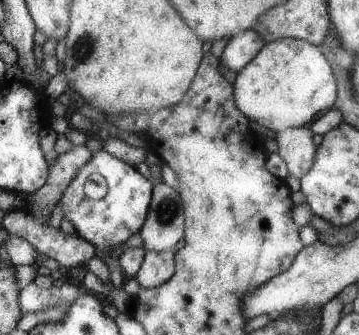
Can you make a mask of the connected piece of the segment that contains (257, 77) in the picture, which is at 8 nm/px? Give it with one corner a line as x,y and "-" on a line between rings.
285,37
265,43
257,55
236,72
235,104
249,120
267,130
305,127
321,110
330,110
335,100
335,78
319,47

